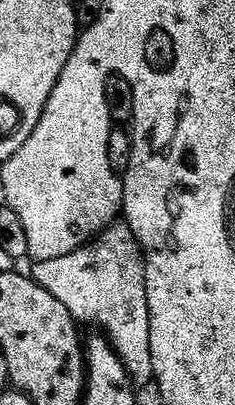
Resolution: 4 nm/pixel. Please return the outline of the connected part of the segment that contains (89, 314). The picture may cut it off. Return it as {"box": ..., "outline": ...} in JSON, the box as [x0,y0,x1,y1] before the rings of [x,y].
{"box":[33,221,155,387],"outline":[[[116,221],[94,242],[69,256],[35,262],[33,277],[37,285],[69,308],[76,323],[96,326],[99,329],[96,331],[105,335],[136,387],[152,385],[155,373],[151,355],[151,309],[147,299],[149,275],[143,249],[126,221]]]}

